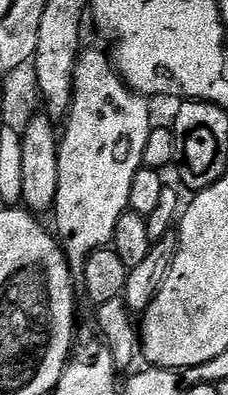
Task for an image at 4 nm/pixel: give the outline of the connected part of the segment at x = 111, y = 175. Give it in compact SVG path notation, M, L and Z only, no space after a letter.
M88 49L79 56L78 64L74 66L74 98L72 99L72 107L64 122L66 130L61 130L58 143L60 187L56 187L56 199L54 200L54 208L52 210L52 218L54 217L55 225L53 225L53 228L56 230L56 236L61 244L62 252L66 255L66 261L70 264L71 270L74 271L82 270L84 263L88 259L88 255L92 255L92 251L107 248L113 242L116 225L120 223L120 215L124 215L129 210L130 196L132 195L132 179L136 179L136 171L143 168L142 156L144 155L144 143L148 143L148 135L152 128L152 122L150 122L151 102L143 97L141 93L135 93L122 80L122 74L118 72L113 60L107 54L105 57L98 49Z

